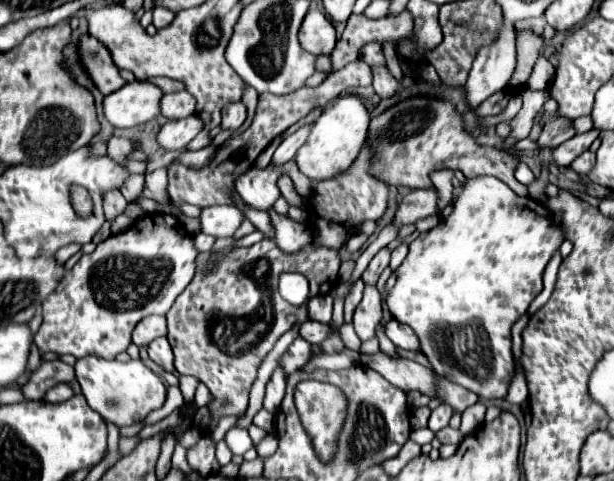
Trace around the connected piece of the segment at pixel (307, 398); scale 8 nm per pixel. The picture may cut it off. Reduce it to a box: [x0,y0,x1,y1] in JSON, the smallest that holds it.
[295,380,347,464]

